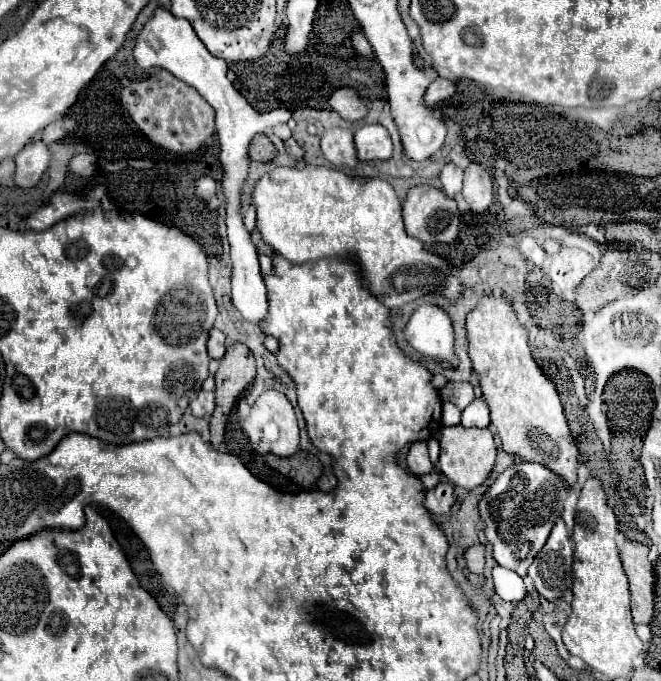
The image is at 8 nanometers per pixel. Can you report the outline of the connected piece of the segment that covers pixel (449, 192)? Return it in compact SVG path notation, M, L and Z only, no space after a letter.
M447 163L441 171L441 183L443 183L443 193L451 199L455 199L457 193L461 193L461 183L463 183L463 169Z

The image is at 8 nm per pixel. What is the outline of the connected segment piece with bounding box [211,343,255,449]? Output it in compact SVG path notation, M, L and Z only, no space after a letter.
M241 343L231 345L225 357L219 361L219 371L215 375L217 407L211 417L211 445L215 449L223 441L225 423L233 409L235 399L253 379L255 379L255 359L251 351Z

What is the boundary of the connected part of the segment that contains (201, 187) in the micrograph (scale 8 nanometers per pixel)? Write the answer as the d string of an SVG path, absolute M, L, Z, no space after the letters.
M201 177L197 181L197 187L195 187L195 193L199 199L203 201L211 201L217 193L217 181L213 177Z

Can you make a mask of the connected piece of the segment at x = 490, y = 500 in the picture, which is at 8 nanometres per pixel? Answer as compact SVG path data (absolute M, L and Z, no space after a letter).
M521 461L503 471L479 503L485 535L493 545L495 561L501 567L513 569L517 575L525 577L535 555L543 549L555 521L561 517L567 495L569 491L565 481L543 465Z

